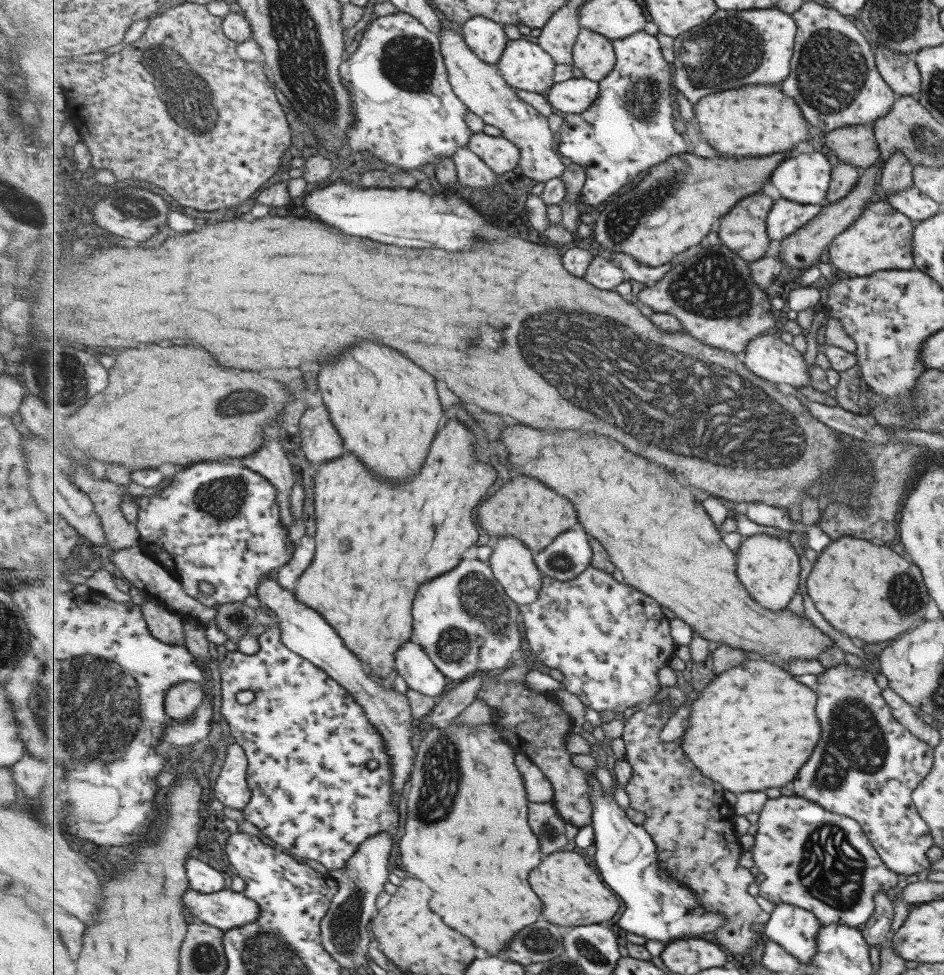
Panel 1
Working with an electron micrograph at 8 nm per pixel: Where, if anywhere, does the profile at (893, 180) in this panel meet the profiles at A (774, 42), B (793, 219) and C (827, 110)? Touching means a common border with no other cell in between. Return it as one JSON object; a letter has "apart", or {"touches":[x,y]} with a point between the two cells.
{"A":"apart","B":"apart","C":"apart"}

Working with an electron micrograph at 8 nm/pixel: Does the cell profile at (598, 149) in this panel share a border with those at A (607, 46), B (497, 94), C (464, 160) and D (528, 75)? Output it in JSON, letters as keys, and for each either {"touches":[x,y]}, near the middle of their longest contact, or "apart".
{"A":{"touches":[615,63]},"B":{"touches":[558,149]},"C":"apart","D":"apart"}

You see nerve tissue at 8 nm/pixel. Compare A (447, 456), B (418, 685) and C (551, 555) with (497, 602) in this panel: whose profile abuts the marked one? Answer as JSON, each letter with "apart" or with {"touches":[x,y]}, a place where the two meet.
{"A":{"touches":[417,592]},"B":{"touches":[430,657]},"C":"apart"}

